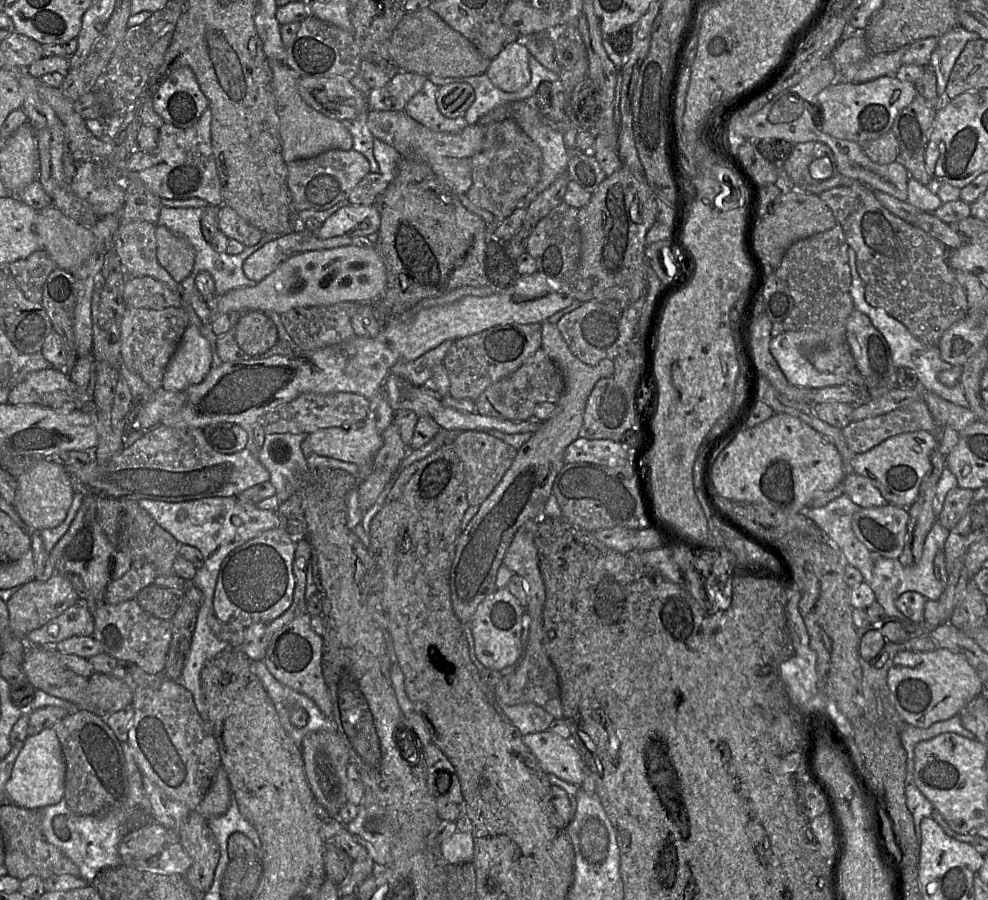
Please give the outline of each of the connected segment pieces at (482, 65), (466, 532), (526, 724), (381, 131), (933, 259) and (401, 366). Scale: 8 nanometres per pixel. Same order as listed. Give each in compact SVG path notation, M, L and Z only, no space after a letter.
M429 8L406 13L395 28L389 41L389 54L392 62L400 71L437 77L471 77L487 73L491 60L486 58L461 33L452 29L435 12Z
M548 321L541 324L541 348L563 374L564 391L553 415L541 422L530 439L516 451L500 482L479 505L477 513L457 538L449 584L452 609L462 624L469 624L479 603L497 589L497 570L503 564L503 557L517 529L527 520L542 517L544 505L552 494L554 479L564 465L565 449L580 436L588 397L599 379L614 373L613 362L607 358L596 366L580 361L570 351L557 325Z
M534 703L517 704L500 709L522 735L547 731L554 720L546 710Z
M368 110L367 126L374 138L395 148L402 157L428 163L458 196L469 190L472 184L472 157L483 148L485 125L468 125L455 133L436 132L411 118L404 110Z
M835 172L835 174L833 174L829 179L824 180L816 185L810 185L807 187L786 187L786 188L795 188L797 190L802 190L808 193L819 195L823 191L826 191L835 187L841 187L841 186L846 186L846 187L851 188L858 198L858 208L852 214L850 214L846 218L846 220L843 223L841 223L841 225L842 225L848 245L852 247L856 252L857 271L864 282L866 301L874 307L883 308L889 315L891 315L892 317L897 319L899 322L904 324L905 327L910 331L910 333L923 344L938 346L939 340L941 336L943 335L943 333L955 322L964 318L968 313L968 302L967 302L966 293L963 287L961 286L961 284L958 282L955 276L954 270L951 269L947 263L947 250L949 249L946 248L944 244L942 244L940 241L938 241L937 239L929 235L924 230L914 226L911 223L904 221L903 219L899 218L898 216L890 212L878 201L878 199L876 198L874 194L874 190L872 190L866 184L858 180L843 176L838 172Z
M446 340L412 361L398 361L390 372L407 380L414 386L428 385L433 369L443 364L447 351L455 340Z

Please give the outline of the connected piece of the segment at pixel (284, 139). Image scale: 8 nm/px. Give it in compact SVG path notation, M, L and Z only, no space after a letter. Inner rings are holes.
M269 60L269 66L272 72L272 88L284 162L288 164L295 160L311 158L330 149L352 149L352 136L341 121L322 115L302 100L297 89L300 77L296 72L277 60Z

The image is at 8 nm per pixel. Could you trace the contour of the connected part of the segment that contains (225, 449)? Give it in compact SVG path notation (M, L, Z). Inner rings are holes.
M220 422L202 428L210 446L219 453L232 454L246 448L247 432L238 424Z

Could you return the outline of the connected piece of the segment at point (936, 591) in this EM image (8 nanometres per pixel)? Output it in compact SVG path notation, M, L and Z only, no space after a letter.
M842 494L824 507L806 508L805 506L799 513L812 520L823 530L836 543L846 563L860 571L864 582L873 591L875 601L882 606L886 616L896 617L900 621L911 621L897 609L895 601L901 594L909 591L918 592L928 600L939 600L943 593L944 586L936 579L933 564L937 553L944 550L949 530L936 520L926 536L919 562L914 566L904 567L898 559L885 558L872 552L857 539L852 529L851 520L854 513L860 508L861 507L855 504L849 496Z

